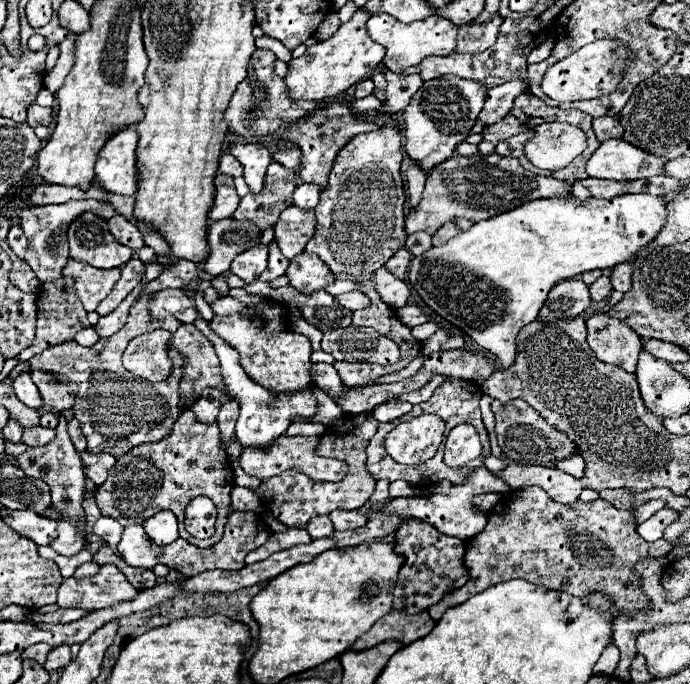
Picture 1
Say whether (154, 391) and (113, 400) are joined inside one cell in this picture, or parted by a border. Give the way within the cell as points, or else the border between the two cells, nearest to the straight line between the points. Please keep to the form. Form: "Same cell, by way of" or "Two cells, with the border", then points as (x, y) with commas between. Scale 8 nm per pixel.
Same cell, by way of (132, 396)

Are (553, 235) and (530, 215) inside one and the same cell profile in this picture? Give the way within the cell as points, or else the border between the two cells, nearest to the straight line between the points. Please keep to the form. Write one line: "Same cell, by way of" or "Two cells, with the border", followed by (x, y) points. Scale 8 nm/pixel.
Same cell, by way of (541, 224)

